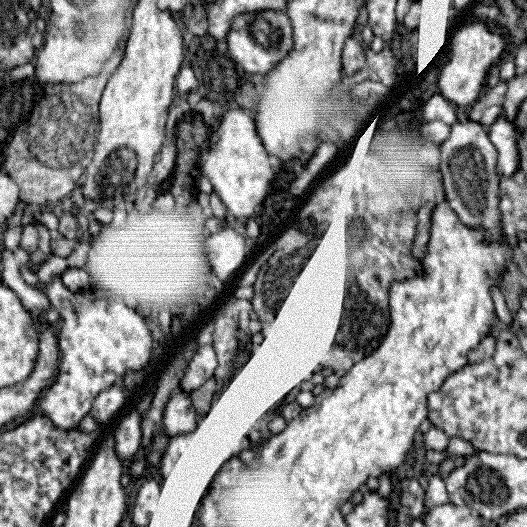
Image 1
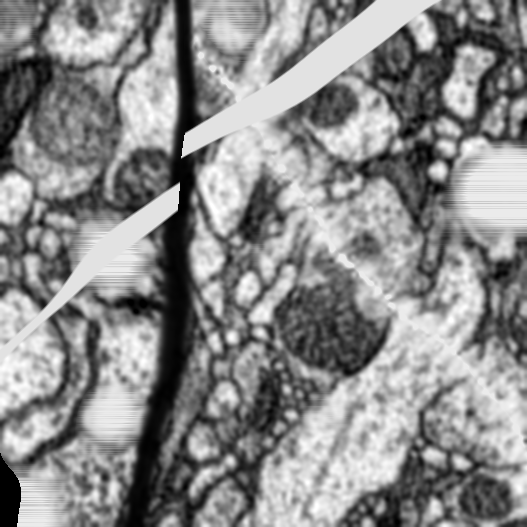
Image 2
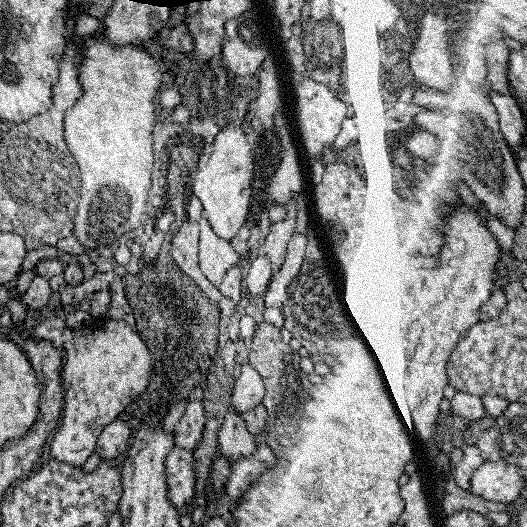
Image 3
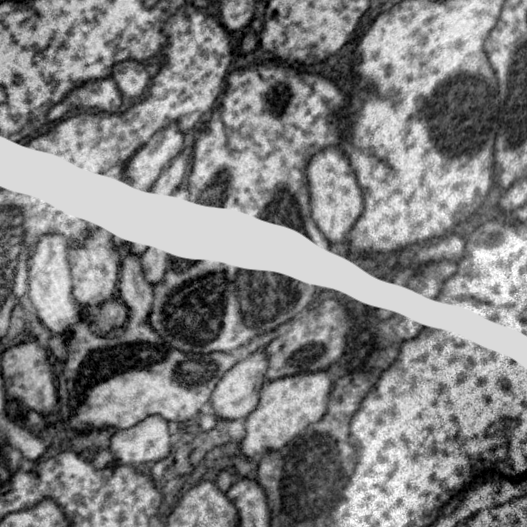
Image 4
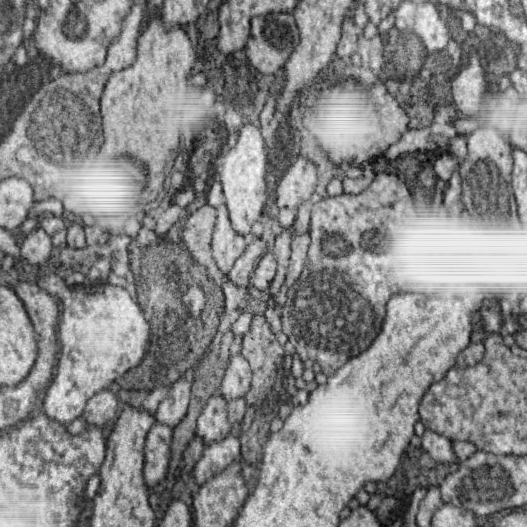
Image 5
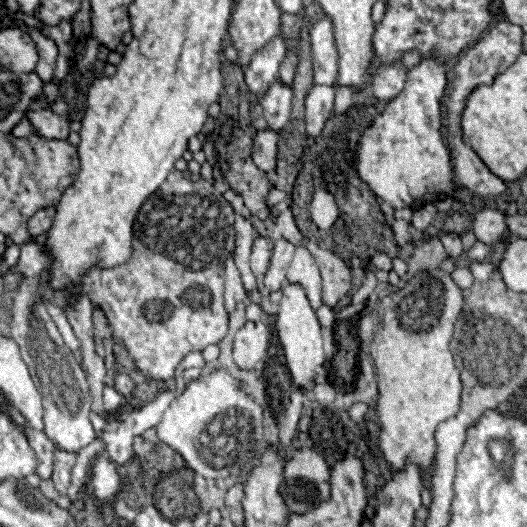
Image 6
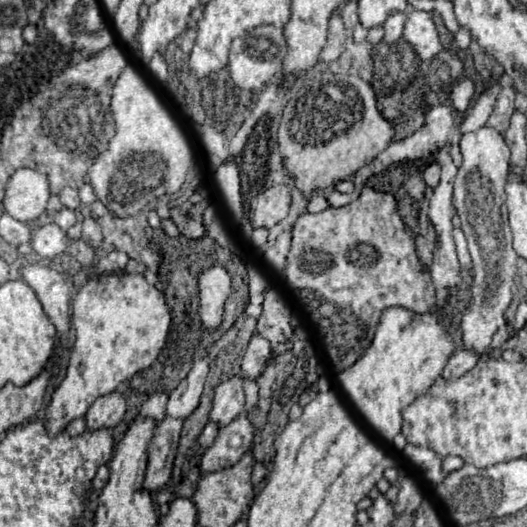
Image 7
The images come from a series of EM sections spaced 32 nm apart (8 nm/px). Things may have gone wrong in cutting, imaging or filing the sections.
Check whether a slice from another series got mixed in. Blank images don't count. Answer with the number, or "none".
4

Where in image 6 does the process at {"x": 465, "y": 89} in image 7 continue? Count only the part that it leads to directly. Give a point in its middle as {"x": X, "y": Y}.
{"x": 105, "y": 482}

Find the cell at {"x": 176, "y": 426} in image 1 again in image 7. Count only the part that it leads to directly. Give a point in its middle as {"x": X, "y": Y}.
{"x": 229, "y": 402}

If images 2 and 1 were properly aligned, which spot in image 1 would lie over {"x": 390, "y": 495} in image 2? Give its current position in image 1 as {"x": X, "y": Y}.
{"x": 393, "y": 478}

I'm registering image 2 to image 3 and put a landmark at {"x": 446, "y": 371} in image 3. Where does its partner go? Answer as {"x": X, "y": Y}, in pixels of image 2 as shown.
{"x": 420, "y": 423}

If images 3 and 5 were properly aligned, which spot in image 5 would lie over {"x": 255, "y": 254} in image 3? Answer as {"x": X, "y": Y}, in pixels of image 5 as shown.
{"x": 264, "y": 250}

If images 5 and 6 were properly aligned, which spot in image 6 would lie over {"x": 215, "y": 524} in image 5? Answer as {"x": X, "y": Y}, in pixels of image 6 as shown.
{"x": 251, "y": 0}

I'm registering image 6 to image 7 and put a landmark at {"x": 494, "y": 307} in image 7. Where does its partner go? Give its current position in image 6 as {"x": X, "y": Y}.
{"x": 24, "y": 280}

